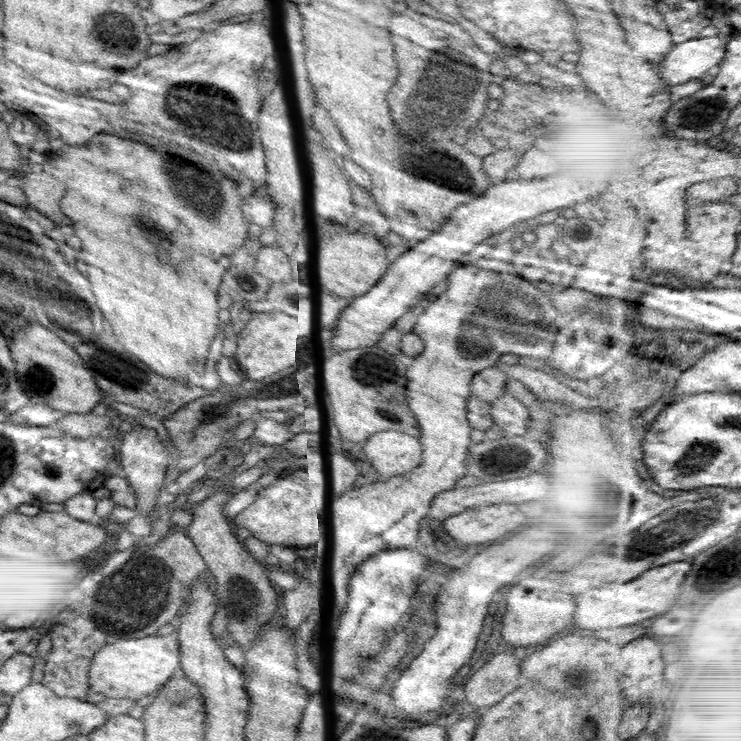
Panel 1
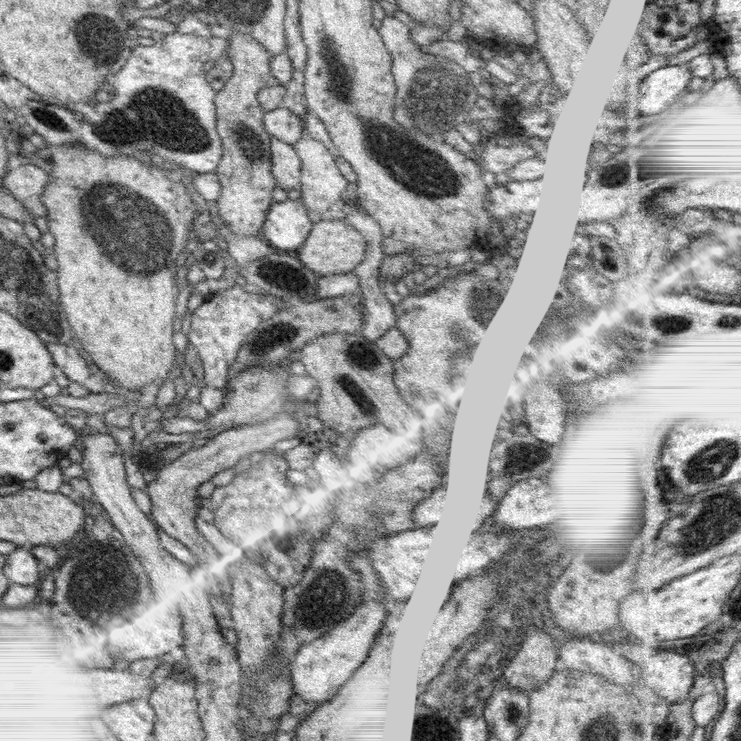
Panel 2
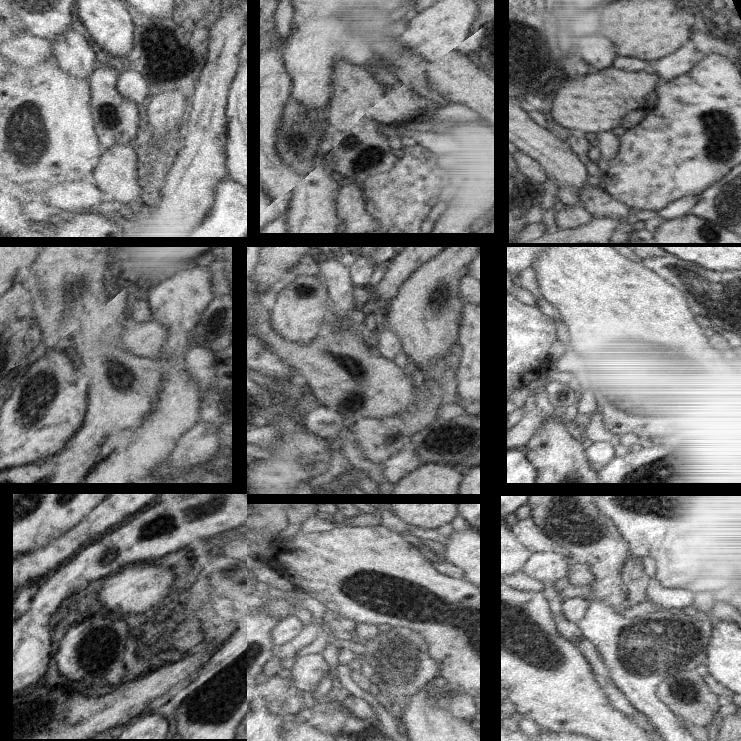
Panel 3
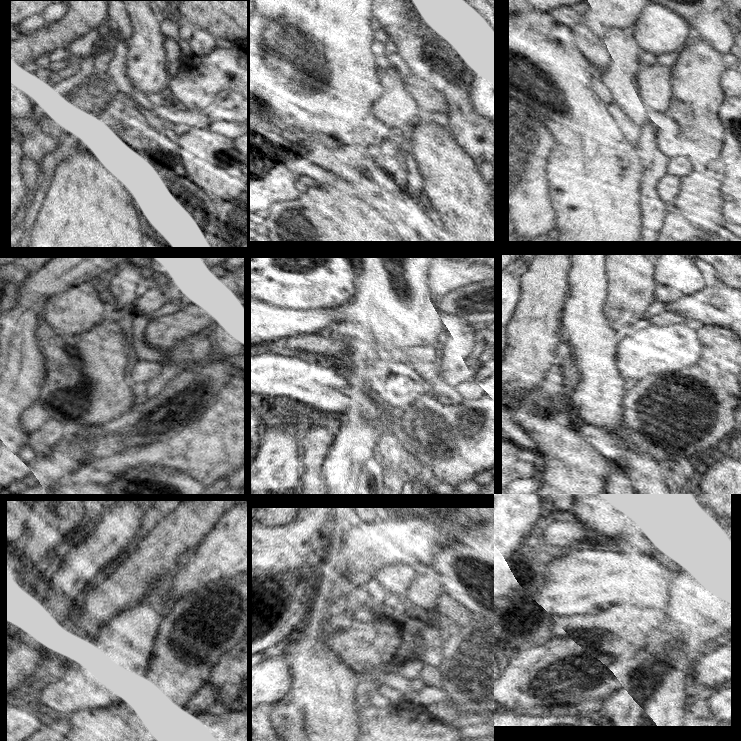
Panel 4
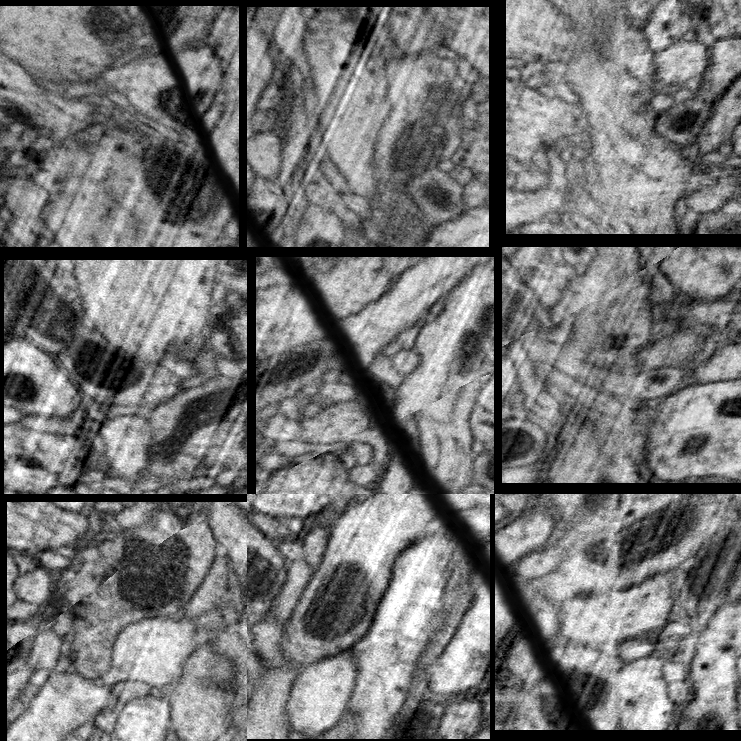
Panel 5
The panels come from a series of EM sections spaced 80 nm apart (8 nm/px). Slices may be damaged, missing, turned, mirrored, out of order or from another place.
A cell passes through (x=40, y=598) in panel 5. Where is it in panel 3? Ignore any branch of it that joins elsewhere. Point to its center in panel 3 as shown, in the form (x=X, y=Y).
(x=597, y=51)

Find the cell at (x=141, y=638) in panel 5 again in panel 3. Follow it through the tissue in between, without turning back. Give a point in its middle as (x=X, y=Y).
(x=439, y=31)

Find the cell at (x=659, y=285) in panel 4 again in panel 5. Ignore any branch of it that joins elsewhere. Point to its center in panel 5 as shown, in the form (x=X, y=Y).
(x=141, y=725)

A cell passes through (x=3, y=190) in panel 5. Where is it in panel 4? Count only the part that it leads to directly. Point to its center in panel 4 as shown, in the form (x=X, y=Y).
(x=396, y=107)

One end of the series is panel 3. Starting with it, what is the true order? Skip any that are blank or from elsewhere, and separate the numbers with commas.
3, 2, 4, 1, 5

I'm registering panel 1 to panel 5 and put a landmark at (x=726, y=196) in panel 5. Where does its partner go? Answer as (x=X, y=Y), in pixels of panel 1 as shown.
(x=736, y=182)

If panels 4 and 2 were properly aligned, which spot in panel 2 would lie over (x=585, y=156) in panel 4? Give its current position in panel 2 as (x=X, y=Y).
(x=357, y=101)

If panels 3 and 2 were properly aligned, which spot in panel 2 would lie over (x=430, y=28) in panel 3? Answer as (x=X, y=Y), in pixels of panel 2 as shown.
(x=166, y=632)

